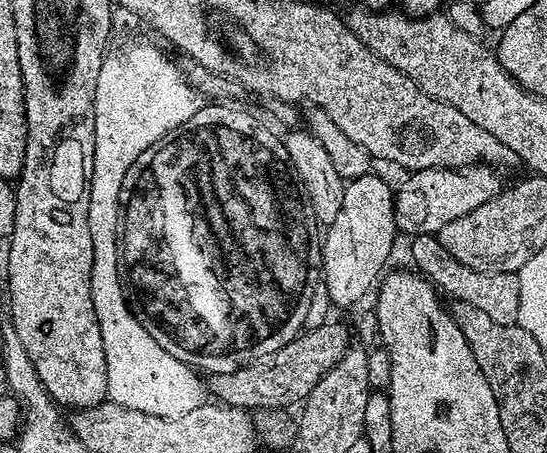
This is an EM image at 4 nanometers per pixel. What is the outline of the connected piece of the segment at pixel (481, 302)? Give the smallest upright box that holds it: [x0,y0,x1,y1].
[410,235,521,325]

